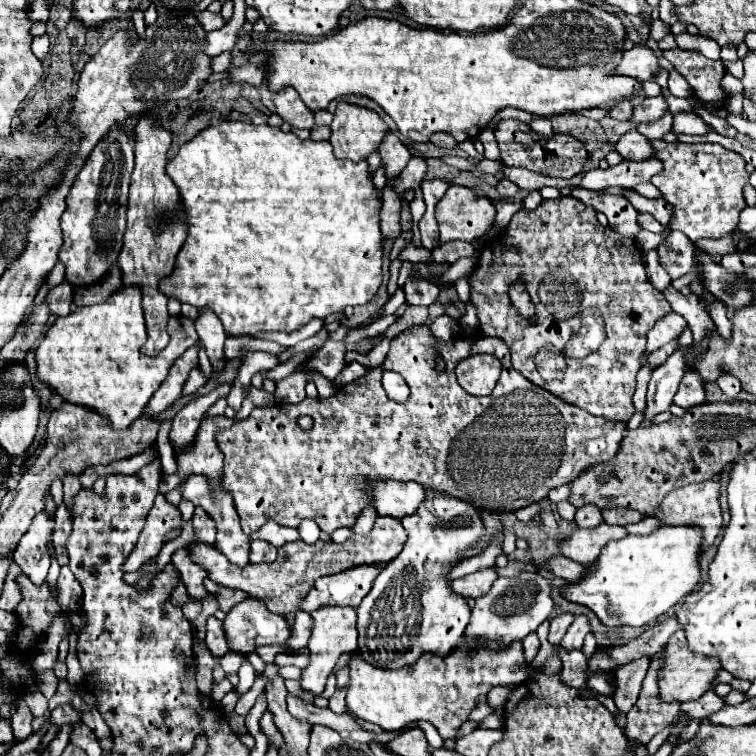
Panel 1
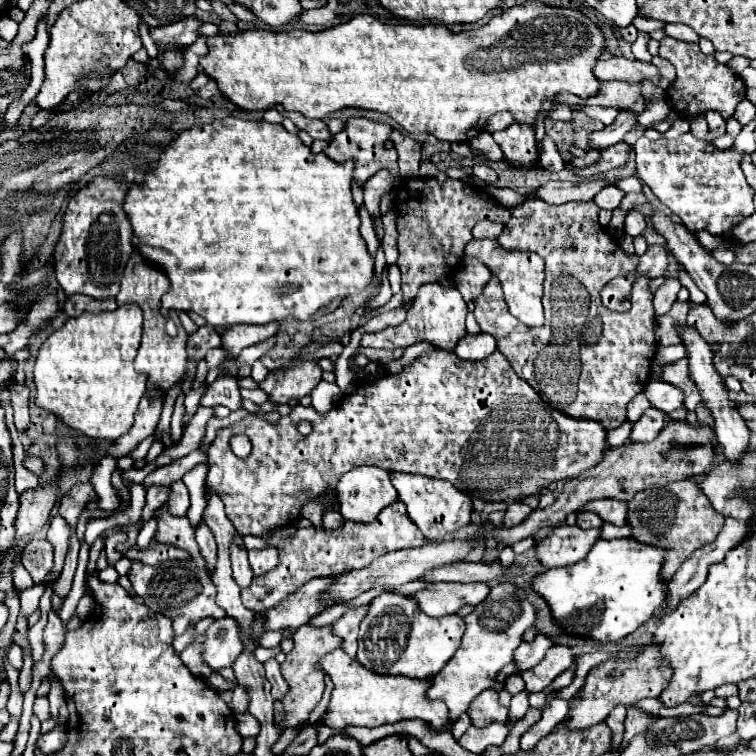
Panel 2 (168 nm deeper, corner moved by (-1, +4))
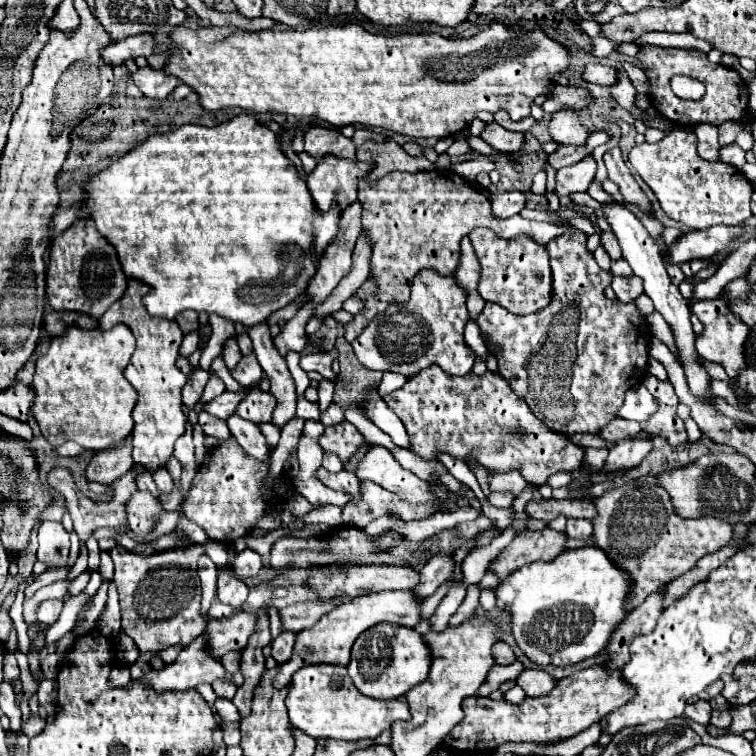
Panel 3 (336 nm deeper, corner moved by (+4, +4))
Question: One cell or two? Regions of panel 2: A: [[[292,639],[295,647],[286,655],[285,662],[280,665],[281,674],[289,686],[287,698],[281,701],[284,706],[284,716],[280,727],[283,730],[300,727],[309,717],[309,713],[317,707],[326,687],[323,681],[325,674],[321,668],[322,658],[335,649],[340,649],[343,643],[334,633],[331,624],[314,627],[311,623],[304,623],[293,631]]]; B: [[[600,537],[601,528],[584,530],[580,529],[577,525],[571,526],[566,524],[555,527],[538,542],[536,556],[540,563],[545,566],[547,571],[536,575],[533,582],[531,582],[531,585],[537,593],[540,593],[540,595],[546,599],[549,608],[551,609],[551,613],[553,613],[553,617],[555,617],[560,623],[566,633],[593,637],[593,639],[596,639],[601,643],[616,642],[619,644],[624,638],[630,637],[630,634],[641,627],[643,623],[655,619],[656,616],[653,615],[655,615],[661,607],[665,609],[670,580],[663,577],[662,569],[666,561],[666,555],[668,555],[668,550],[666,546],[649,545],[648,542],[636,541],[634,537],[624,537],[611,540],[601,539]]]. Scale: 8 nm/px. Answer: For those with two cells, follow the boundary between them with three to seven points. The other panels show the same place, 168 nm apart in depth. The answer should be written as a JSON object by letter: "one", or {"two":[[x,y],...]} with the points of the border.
{"A":"one","B":{"two":[[599,537],[590,548],[590,551],[580,560],[566,566],[556,566],[547,569]]}}

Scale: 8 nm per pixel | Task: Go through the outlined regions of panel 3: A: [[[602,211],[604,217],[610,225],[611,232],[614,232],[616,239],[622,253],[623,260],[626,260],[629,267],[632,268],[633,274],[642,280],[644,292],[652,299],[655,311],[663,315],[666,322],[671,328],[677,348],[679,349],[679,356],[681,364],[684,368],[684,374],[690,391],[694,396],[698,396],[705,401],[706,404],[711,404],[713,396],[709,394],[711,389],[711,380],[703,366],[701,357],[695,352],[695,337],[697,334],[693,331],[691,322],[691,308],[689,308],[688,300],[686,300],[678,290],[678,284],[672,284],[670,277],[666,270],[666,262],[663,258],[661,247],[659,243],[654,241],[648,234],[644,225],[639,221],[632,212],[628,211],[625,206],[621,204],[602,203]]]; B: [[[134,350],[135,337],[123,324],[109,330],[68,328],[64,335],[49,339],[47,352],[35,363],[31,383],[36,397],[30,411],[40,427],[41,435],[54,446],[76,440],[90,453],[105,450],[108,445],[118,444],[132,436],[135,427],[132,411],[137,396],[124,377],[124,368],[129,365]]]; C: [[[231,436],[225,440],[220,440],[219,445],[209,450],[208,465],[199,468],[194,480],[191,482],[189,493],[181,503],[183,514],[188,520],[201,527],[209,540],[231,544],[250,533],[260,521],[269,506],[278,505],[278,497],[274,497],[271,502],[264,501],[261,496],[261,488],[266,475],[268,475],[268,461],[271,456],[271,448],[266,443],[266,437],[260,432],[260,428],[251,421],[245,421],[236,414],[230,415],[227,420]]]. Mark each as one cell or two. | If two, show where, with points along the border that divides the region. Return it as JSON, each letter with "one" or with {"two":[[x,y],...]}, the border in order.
{"A":"one","B":"one","C":{"two":[[231,436],[247,455],[267,463]]}}

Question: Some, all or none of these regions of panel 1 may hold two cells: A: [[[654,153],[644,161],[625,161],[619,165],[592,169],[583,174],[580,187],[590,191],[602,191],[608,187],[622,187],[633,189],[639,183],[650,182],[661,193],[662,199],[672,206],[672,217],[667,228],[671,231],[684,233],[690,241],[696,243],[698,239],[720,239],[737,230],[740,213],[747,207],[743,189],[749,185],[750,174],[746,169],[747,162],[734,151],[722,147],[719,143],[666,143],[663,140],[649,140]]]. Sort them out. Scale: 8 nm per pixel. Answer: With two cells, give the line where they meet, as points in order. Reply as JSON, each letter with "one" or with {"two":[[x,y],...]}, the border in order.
{"A":{"two":[[651,156],[655,157],[662,165],[661,171],[654,174],[649,181]]}}

